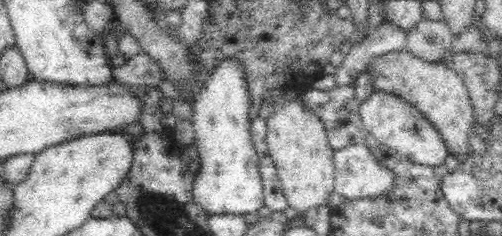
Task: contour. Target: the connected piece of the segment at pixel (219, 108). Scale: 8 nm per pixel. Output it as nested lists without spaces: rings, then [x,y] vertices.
[[[223,63],[207,79],[206,87],[197,97],[193,108],[194,147],[198,150],[200,168],[191,180],[192,203],[208,217],[243,216],[258,212],[264,207],[263,184],[259,175],[259,158],[250,141],[248,116],[248,89],[244,73],[238,65]]]

